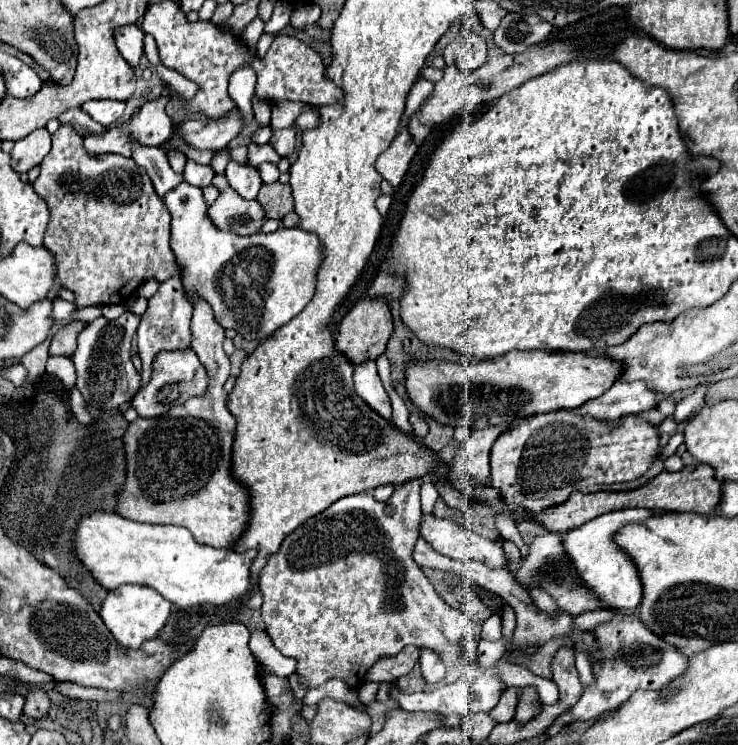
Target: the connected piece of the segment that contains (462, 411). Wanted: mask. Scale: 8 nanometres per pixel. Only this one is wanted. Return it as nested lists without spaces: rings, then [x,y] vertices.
[[[552,349],[512,351],[494,361],[476,365],[456,363],[410,363],[406,371],[406,389],[412,403],[438,423],[452,427],[490,427],[514,425],[538,413],[558,409],[578,409],[582,403],[608,391],[622,375],[624,365],[616,359],[586,353],[568,353]]]

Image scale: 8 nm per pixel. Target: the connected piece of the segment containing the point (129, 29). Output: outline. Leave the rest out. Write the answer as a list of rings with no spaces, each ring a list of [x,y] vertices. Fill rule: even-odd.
[[[122,25],[118,31],[114,31],[114,39],[122,57],[136,67],[144,51],[144,33],[136,25]]]

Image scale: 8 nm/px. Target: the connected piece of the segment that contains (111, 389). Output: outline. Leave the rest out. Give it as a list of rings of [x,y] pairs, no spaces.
[[[126,311],[114,321],[106,317],[98,317],[80,331],[78,349],[72,355],[72,361],[78,373],[76,387],[80,389],[80,393],[90,405],[100,409],[118,409],[122,403],[128,403],[128,397],[132,397],[138,391],[140,375],[136,373],[130,359],[130,347],[132,347],[132,339],[136,335],[138,323],[140,323],[140,317]]]

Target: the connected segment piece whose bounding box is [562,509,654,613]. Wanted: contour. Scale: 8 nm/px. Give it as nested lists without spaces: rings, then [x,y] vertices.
[[[622,509],[622,511],[610,511],[600,515],[598,519],[586,521],[582,527],[576,527],[572,531],[566,531],[562,535],[562,545],[572,561],[572,567],[576,569],[580,581],[584,587],[588,587],[596,599],[600,601],[602,609],[614,609],[614,611],[624,611],[632,613],[642,597],[642,585],[638,579],[638,571],[634,563],[624,555],[624,551],[614,543],[614,531],[626,523],[642,523],[654,513],[648,509]]]

